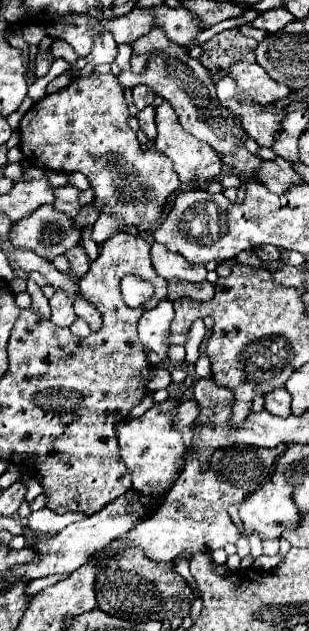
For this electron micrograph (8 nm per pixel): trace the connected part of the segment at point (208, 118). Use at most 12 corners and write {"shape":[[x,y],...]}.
{"shape":[[159,27],[133,43],[153,53],[119,83],[151,85],[193,137],[221,155],[247,135],[219,105],[211,73]]}

